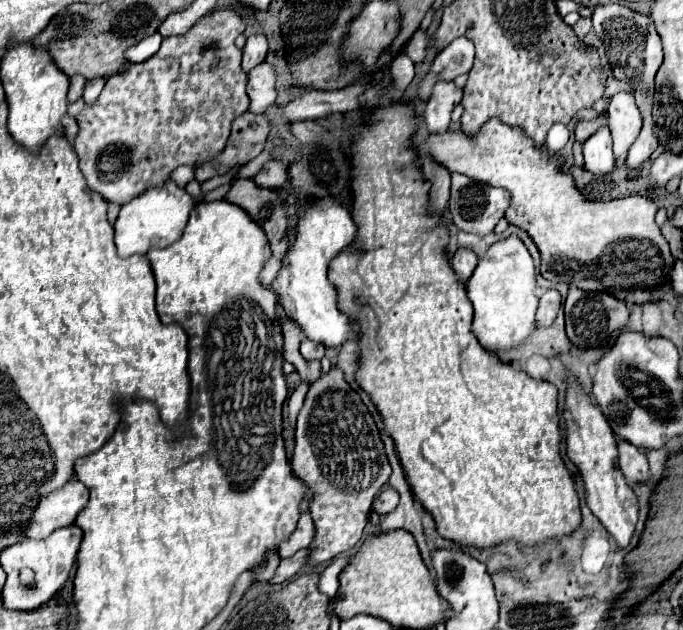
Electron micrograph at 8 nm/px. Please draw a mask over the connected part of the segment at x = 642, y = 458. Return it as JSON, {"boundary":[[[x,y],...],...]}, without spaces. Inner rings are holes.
{"boundary":[[[619,440],[619,468],[625,474],[625,478],[633,478],[633,482],[647,482],[651,478],[649,462],[645,452],[635,448],[633,444]]]}

